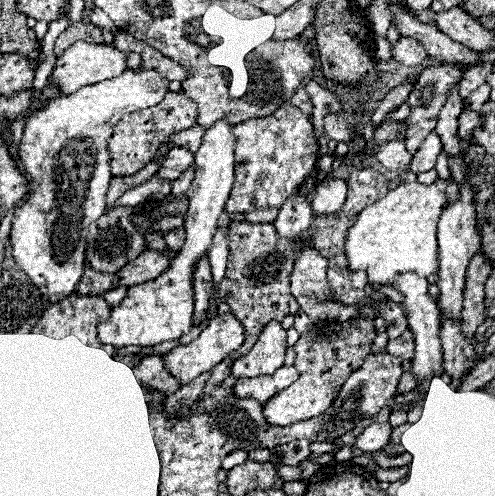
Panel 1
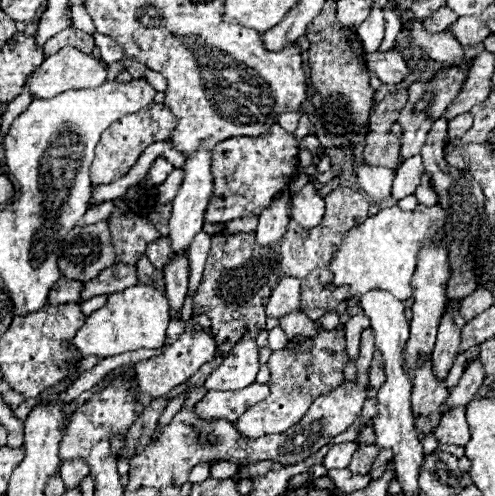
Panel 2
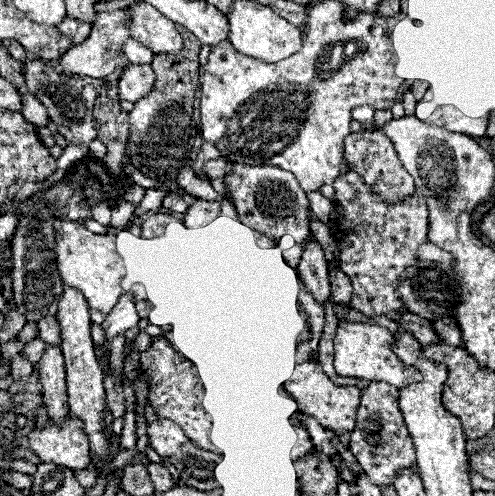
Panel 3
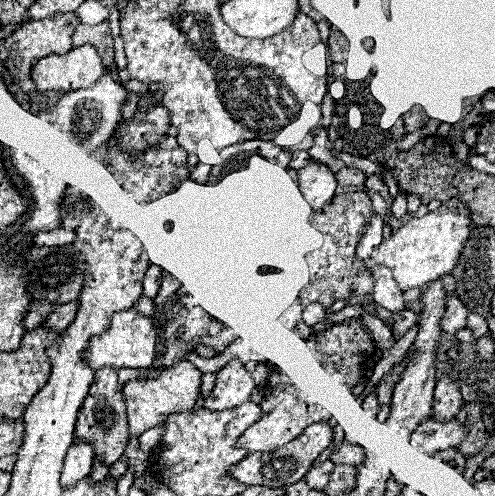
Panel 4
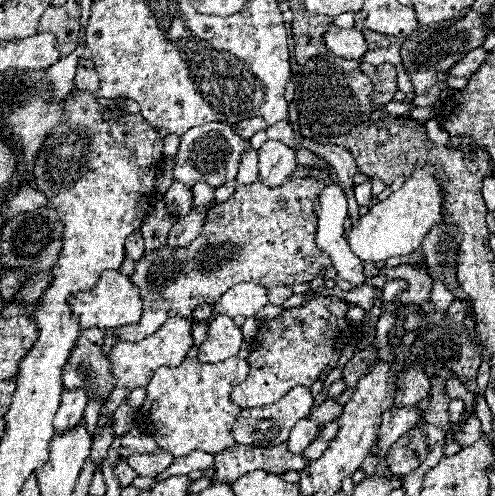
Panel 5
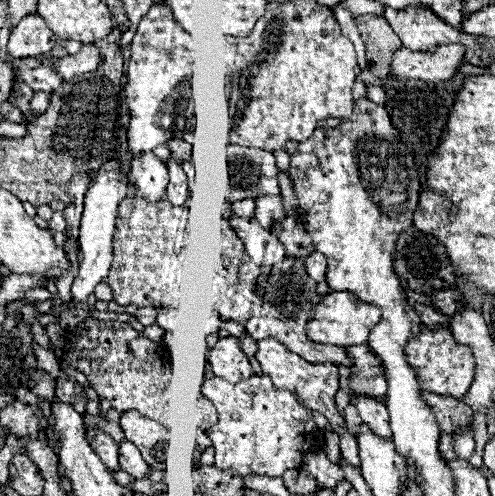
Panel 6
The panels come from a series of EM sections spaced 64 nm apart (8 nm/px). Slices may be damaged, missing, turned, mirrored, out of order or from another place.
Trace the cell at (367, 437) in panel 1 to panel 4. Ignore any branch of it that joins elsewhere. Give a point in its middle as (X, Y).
(317, 477)

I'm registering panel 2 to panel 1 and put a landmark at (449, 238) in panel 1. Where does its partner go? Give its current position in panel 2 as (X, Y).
(426, 262)

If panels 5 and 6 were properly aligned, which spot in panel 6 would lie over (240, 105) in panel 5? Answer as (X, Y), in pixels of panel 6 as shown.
(180, 124)

